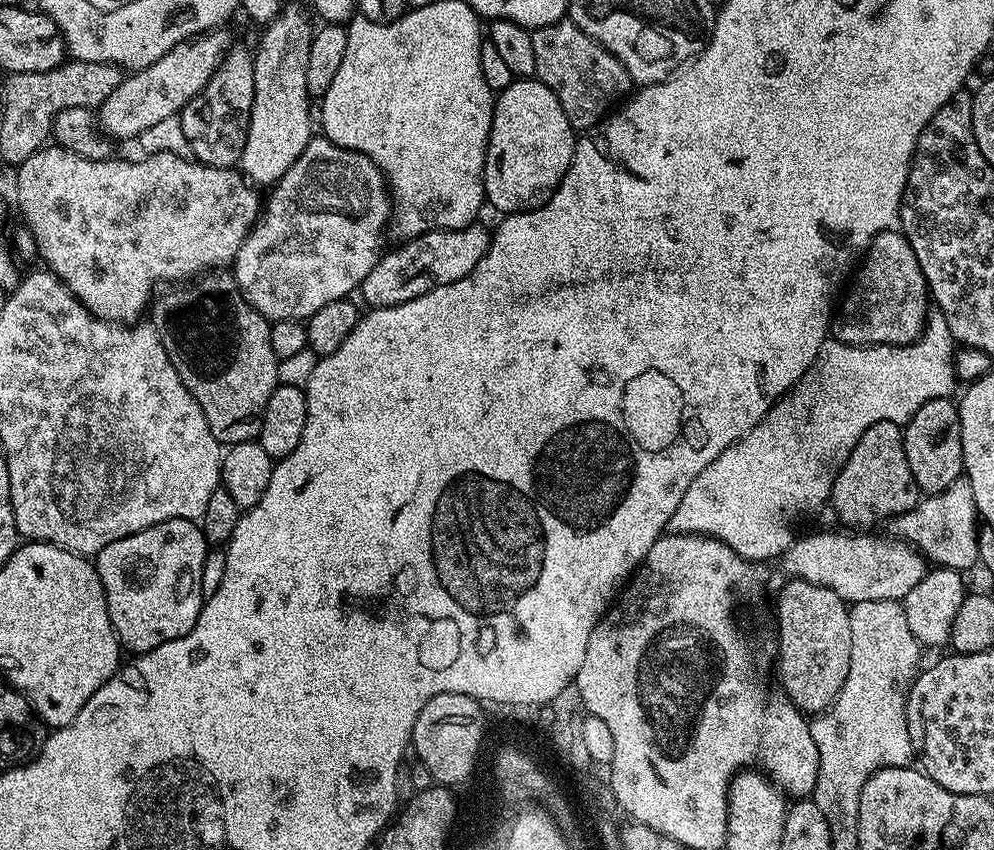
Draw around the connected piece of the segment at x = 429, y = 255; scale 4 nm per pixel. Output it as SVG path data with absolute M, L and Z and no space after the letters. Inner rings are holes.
M473 222L465 228L437 228L431 232L423 232L415 240L401 243L401 248L388 252L379 257L375 266L366 274L362 285L364 300L372 308L384 308L388 304L401 304L410 302L422 294L426 294L438 284L449 284L474 270L478 262L488 253L489 229L484 229L480 222Z

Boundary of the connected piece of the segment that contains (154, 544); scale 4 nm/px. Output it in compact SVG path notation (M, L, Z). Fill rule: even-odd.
M176 516L173 520L163 520L154 526L150 526L146 530L138 530L129 536L123 536L117 540L111 540L109 544L102 546L102 550L96 553L94 563L96 565L96 573L104 587L106 594L106 606L110 614L110 622L116 631L116 637L120 639L121 645L125 649L128 648L132 654L143 654L154 650L158 646L162 646L166 642L170 642L174 638L182 638L185 634L192 629L198 622L198 614L204 609L204 598L202 594L202 572L204 559L206 559L210 545L204 538L204 529L197 521L186 520L183 516Z

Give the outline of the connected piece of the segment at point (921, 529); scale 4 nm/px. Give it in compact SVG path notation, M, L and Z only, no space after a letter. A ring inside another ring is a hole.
M966 478L956 481L937 496L925 495L909 512L897 516L894 525L901 537L924 554L933 565L965 570L978 560L976 533L978 513L974 502L974 490Z

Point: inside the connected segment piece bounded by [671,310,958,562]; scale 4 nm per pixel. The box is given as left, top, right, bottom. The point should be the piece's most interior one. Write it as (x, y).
(751, 497)

